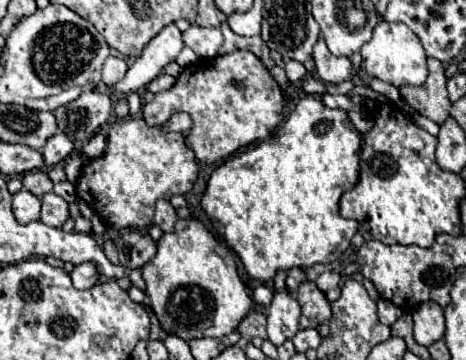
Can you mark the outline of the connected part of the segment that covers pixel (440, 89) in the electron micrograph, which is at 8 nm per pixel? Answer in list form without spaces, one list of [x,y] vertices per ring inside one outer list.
[[[428,59],[428,79],[422,87],[400,87],[400,95],[420,115],[442,125],[450,115],[450,99],[446,91],[444,67],[438,59]]]

